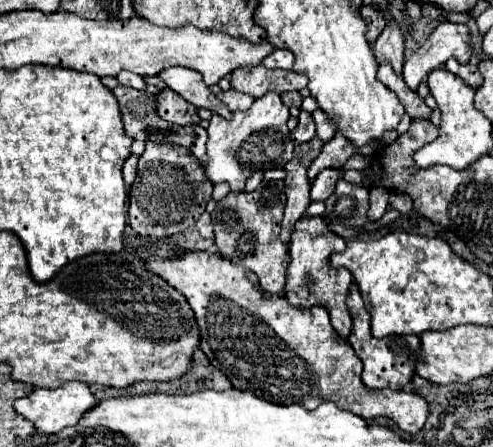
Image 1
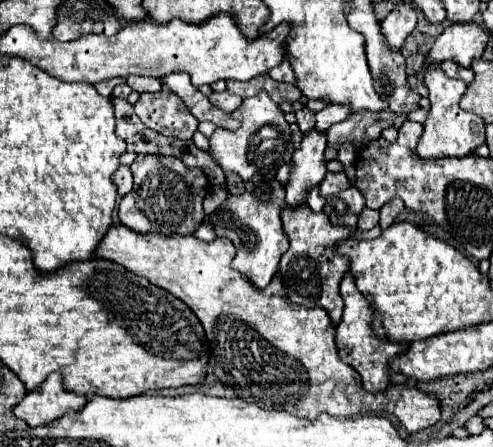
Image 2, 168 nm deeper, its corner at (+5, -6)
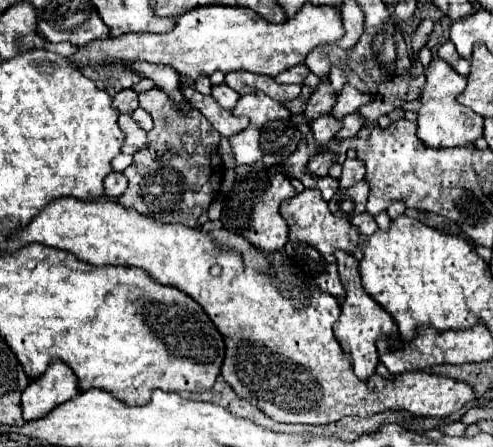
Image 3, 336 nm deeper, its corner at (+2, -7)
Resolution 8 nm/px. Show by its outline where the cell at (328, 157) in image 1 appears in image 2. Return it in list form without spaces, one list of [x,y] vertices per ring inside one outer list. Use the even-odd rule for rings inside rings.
[[[360,111],[360,113],[352,113],[346,121],[340,121],[336,125],[332,125],[326,135],[328,135],[328,143],[338,147],[342,143],[354,143],[356,141],[356,149],[362,147],[372,139],[378,139],[382,129],[392,127],[394,123],[394,113],[392,111],[382,111],[382,113],[372,113],[372,111]]]

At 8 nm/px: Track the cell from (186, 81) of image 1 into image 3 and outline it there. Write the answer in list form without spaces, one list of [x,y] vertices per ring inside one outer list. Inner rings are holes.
[[[183,78],[183,82],[181,82],[181,92],[183,92],[185,100],[191,106],[195,106],[221,136],[233,136],[247,128],[247,124],[249,124],[247,116],[239,116],[239,118],[233,116],[229,110],[221,108],[211,96],[199,94],[187,78]]]

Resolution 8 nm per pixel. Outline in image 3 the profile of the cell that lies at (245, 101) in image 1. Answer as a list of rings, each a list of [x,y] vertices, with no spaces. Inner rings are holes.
[[[221,84],[221,86],[213,86],[211,90],[211,96],[225,108],[225,110],[233,110],[237,100],[239,100],[239,94],[235,90],[231,90],[227,84]]]

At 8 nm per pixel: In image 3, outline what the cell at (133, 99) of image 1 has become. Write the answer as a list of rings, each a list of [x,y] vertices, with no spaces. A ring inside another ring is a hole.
[[[119,114],[119,128],[125,132],[125,144],[121,148],[123,154],[135,154],[147,148],[149,144],[147,132],[129,114]]]

